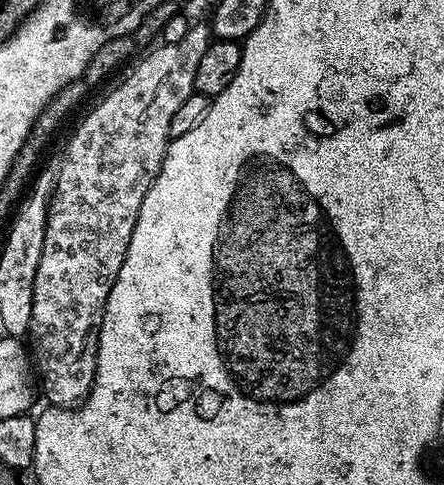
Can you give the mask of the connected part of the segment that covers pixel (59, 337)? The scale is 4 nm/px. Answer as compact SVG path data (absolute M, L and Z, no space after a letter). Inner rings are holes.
M193 24L187 36L176 44L154 45L157 47L146 58L139 59L137 67L78 124L65 150L65 159L59 165L57 182L49 197L43 254L39 256L39 268L35 271L31 324L27 335L39 390L45 393L49 406L80 406L93 387L97 371L97 345L103 312L107 308L107 296L111 296L119 268L123 268L143 200L161 171L165 151L171 141L171 119L183 100L195 93L195 68L199 68L199 59L203 57L203 52L207 52L210 41L208 25Z

